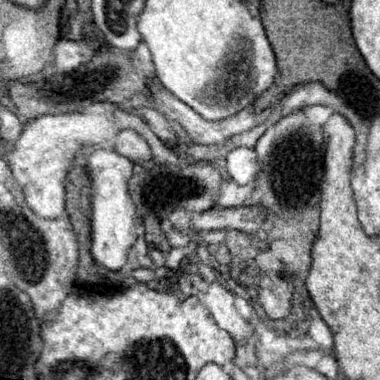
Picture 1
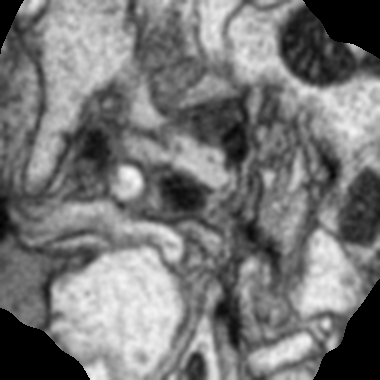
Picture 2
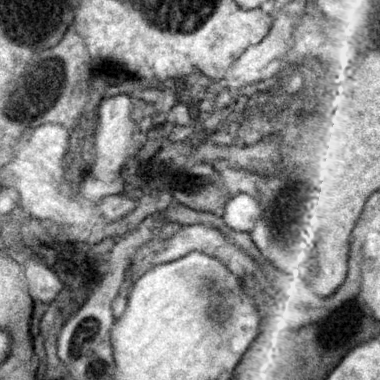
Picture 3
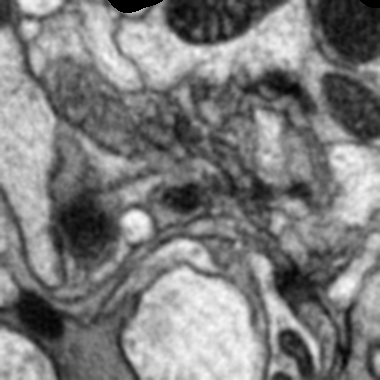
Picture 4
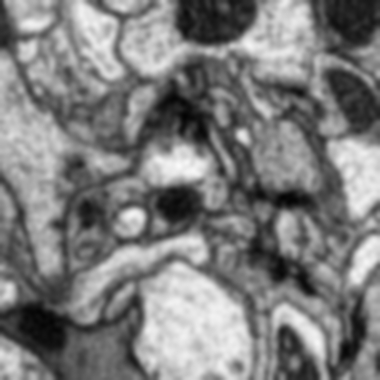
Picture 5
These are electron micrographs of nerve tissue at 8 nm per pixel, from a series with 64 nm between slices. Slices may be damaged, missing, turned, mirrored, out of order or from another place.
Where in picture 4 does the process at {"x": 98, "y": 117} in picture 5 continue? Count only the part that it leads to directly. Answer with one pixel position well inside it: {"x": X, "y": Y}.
{"x": 110, "y": 130}

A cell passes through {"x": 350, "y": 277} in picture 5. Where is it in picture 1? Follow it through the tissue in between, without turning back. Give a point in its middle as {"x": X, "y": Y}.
{"x": 68, "y": 53}

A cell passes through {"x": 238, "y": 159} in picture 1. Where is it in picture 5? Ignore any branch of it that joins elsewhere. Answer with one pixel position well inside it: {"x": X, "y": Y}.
{"x": 130, "y": 224}

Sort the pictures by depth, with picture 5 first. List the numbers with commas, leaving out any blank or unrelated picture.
5, 2, 4, 3, 1

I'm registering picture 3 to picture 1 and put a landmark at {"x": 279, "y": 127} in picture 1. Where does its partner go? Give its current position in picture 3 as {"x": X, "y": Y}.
{"x": 274, "y": 257}

